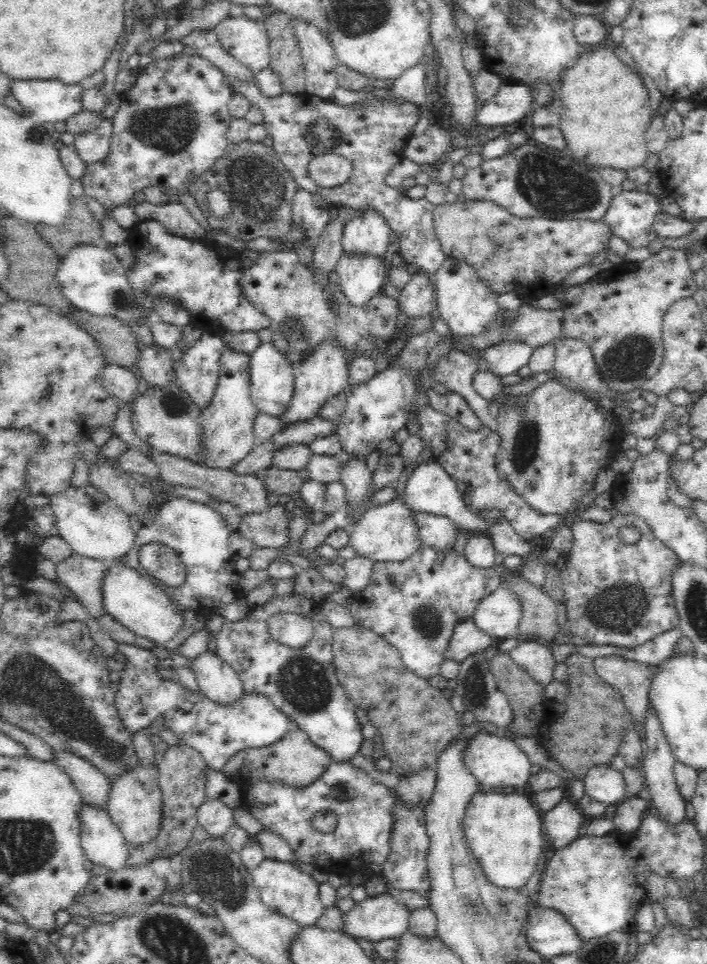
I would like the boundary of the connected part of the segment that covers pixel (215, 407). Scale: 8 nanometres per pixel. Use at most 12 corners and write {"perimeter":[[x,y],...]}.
{"perimeter":[[222,349],[202,410],[206,456],[232,468],[256,445],[249,354]]}

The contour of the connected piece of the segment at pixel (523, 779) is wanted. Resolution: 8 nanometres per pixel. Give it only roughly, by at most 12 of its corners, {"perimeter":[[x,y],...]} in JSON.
{"perimeter":[[476,733],[464,763],[486,789],[526,790],[528,755],[508,736]]}

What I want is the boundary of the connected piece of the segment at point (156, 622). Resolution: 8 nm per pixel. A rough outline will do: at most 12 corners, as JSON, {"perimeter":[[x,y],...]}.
{"perimeter":[[127,566],[102,584],[104,611],[164,646],[184,626],[177,604]]}

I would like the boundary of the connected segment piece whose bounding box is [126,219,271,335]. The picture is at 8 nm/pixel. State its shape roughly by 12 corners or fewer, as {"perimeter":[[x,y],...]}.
{"perimeter":[[139,221],[126,276],[147,316],[177,300],[204,331],[271,326],[243,252]]}

